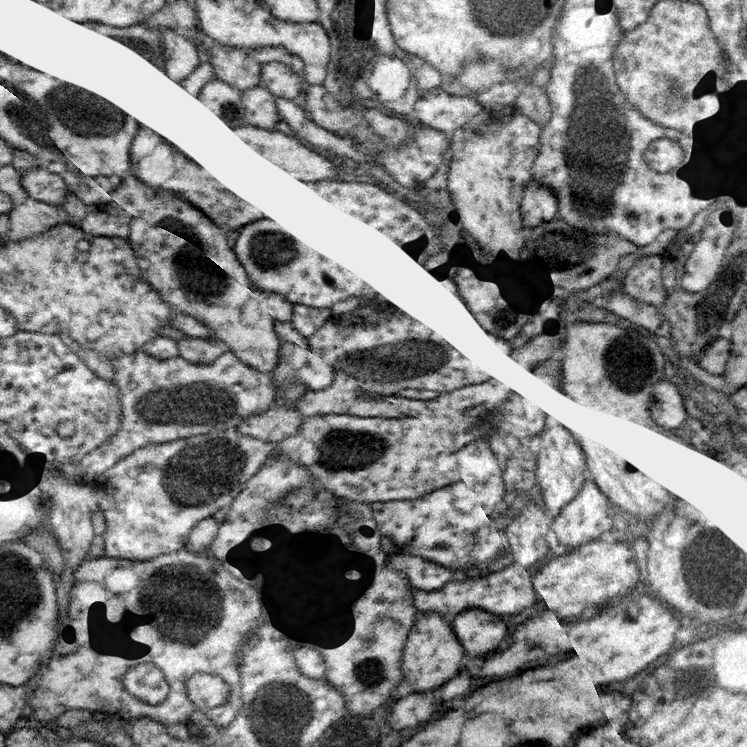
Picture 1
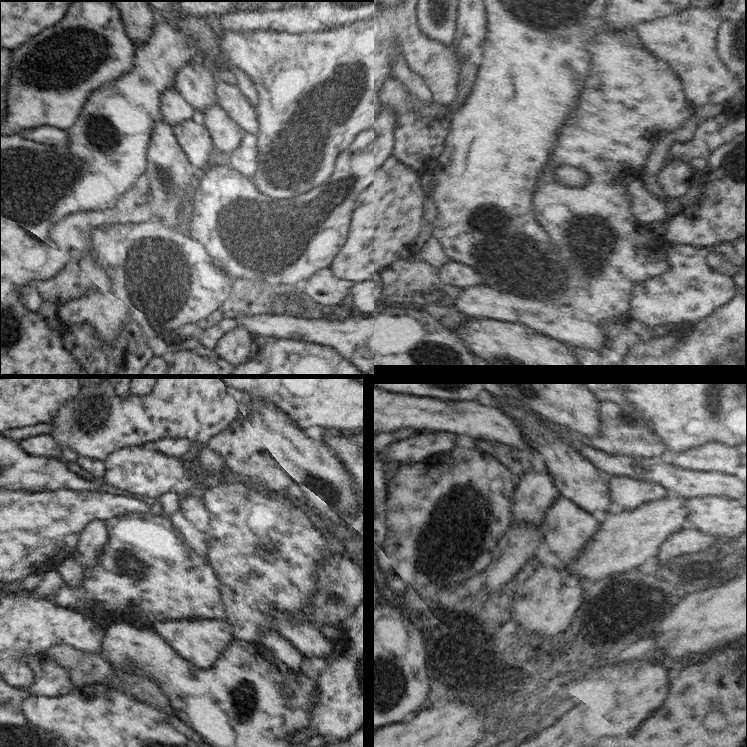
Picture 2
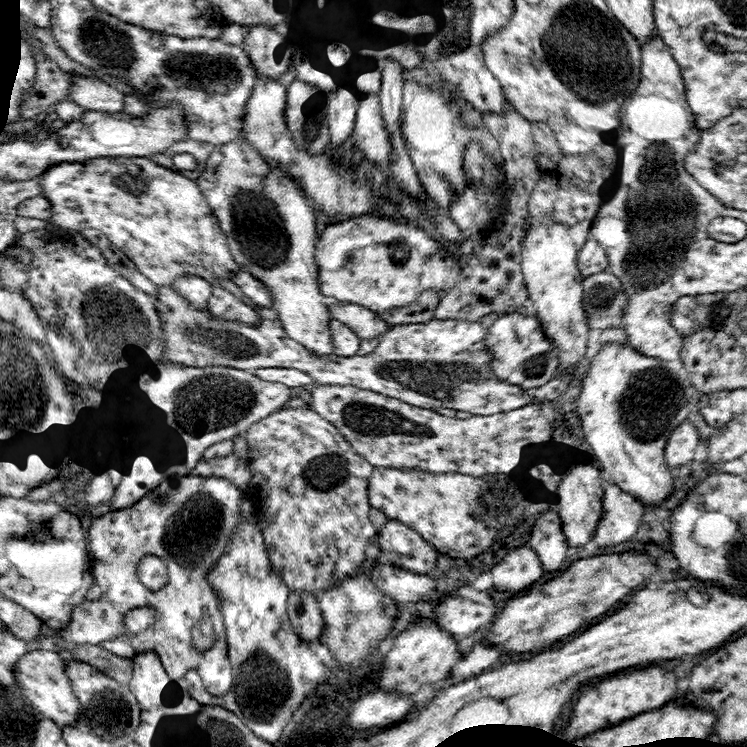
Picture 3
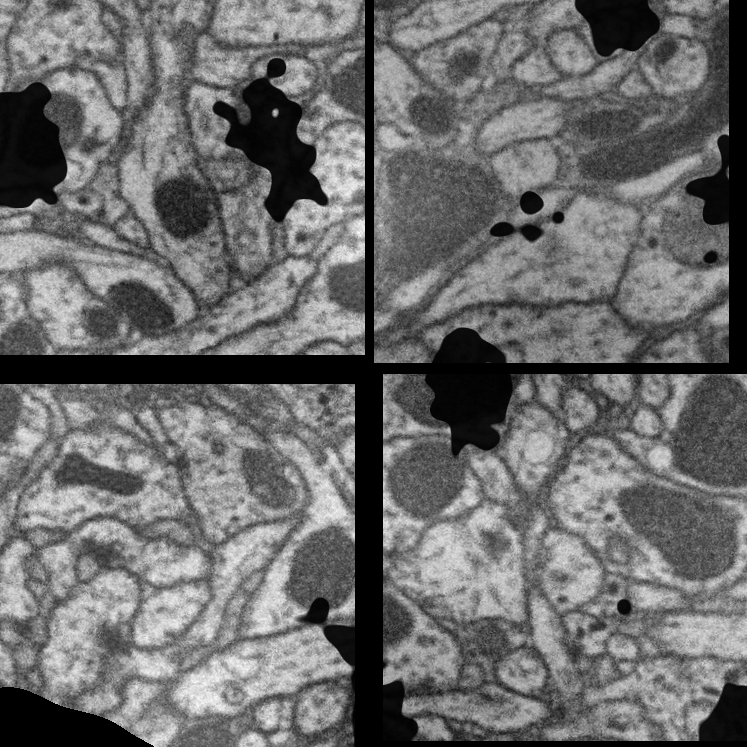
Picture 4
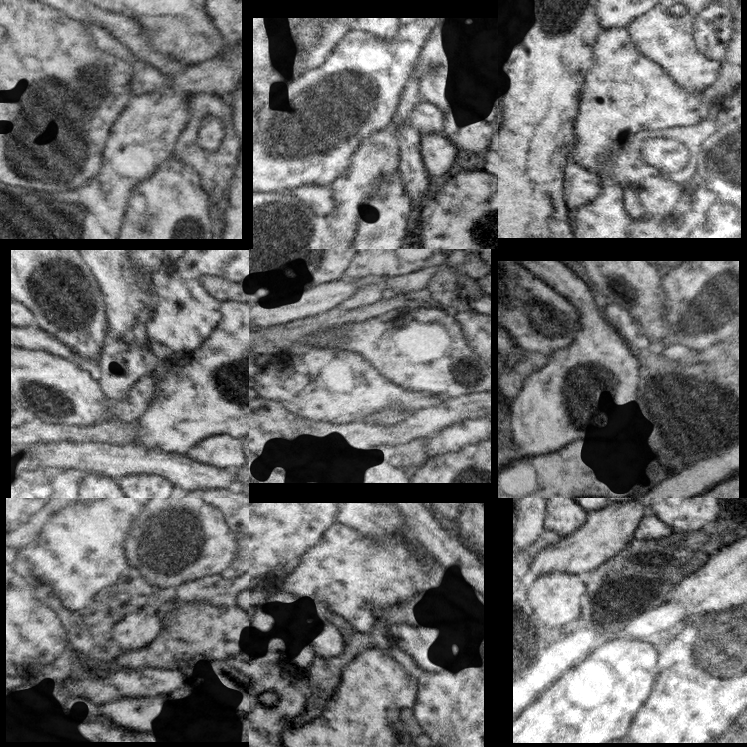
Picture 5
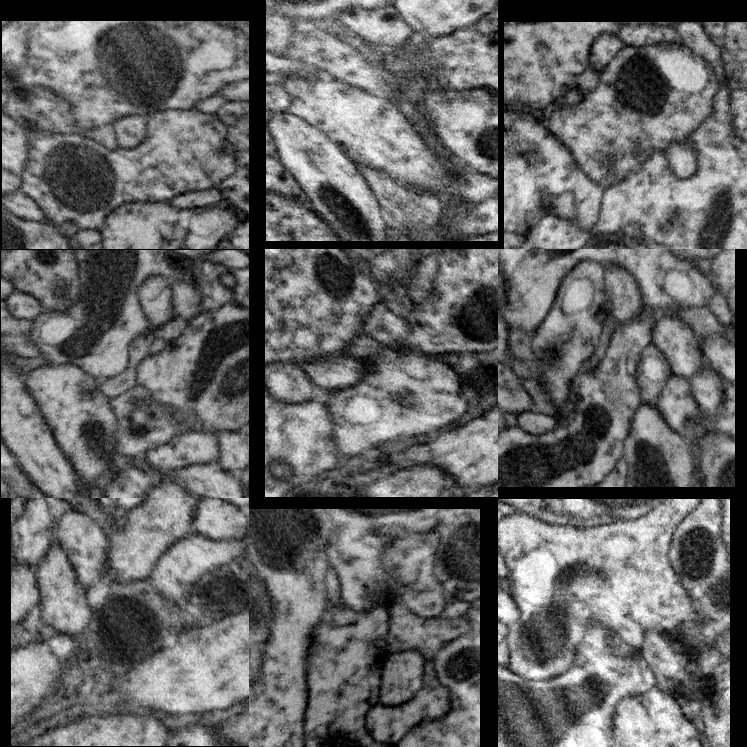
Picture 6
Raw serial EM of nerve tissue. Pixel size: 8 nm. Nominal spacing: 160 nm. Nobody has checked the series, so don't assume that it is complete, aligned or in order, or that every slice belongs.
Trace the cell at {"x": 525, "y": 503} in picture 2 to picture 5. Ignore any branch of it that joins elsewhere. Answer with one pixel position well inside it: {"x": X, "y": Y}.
{"x": 66, "y": 484}

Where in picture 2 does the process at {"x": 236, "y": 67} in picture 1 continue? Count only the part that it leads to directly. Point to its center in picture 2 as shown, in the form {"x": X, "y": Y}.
{"x": 197, "y": 87}

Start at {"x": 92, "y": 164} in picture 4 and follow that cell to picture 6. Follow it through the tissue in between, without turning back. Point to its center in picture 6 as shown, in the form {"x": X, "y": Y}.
{"x": 656, "y": 746}

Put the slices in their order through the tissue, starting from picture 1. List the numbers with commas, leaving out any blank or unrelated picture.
1, 3, 6, 2, 5, 4

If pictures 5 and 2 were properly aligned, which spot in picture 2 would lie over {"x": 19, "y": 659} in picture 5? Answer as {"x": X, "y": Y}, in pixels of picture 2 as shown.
{"x": 40, "y": 412}

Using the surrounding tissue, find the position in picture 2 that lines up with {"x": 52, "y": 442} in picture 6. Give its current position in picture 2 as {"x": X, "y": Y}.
{"x": 558, "y": 435}

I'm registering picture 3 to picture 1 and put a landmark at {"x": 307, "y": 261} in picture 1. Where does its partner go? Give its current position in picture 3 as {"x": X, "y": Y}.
{"x": 392, "y": 274}

